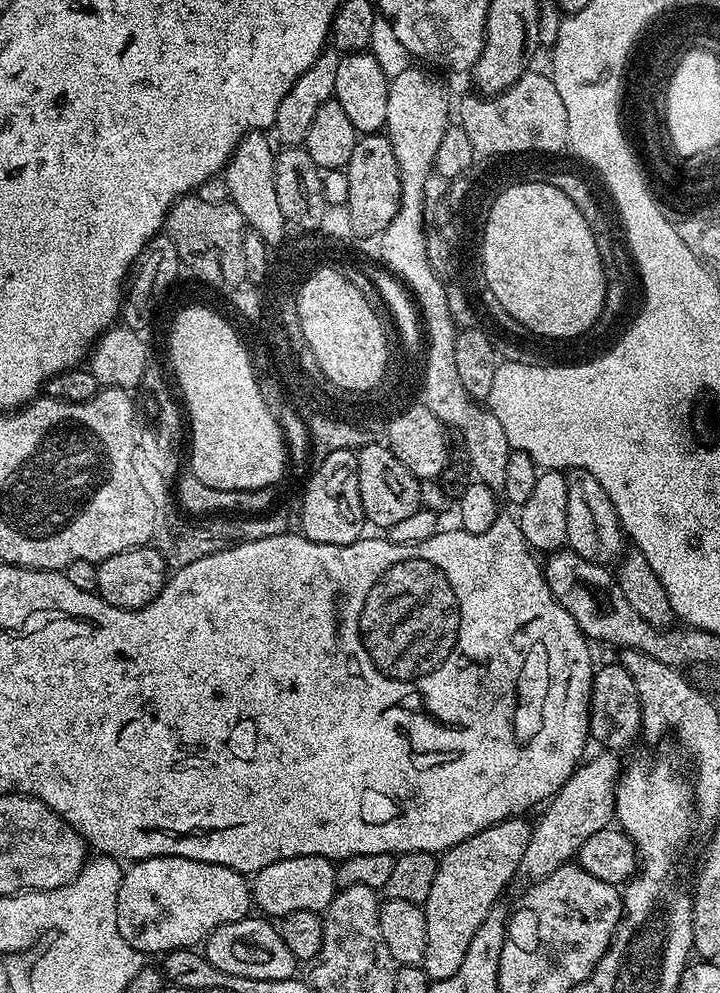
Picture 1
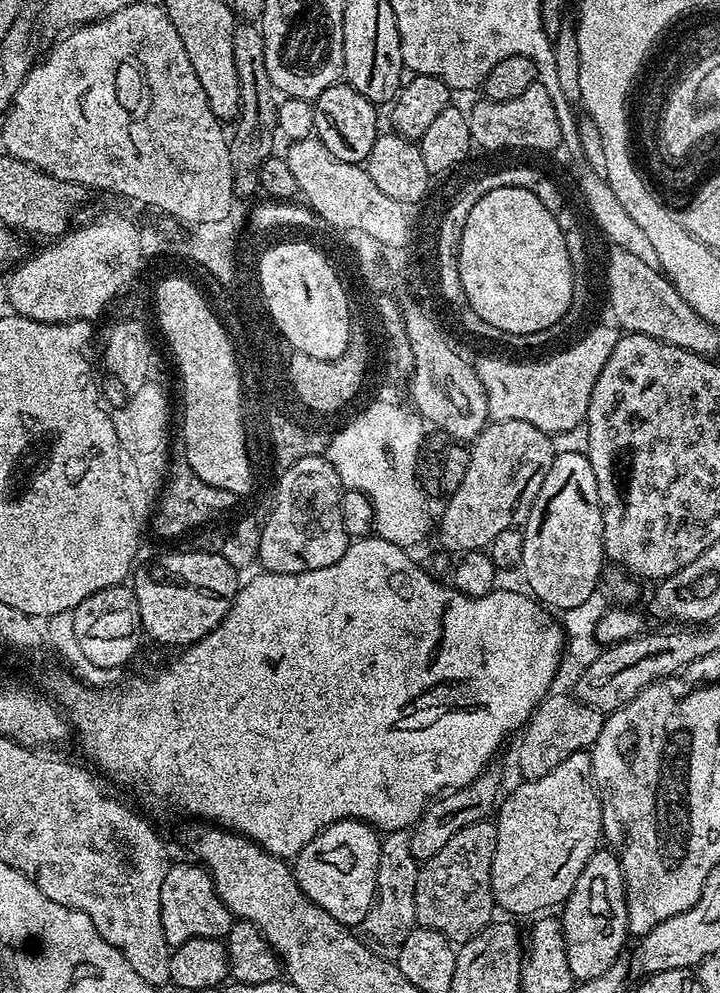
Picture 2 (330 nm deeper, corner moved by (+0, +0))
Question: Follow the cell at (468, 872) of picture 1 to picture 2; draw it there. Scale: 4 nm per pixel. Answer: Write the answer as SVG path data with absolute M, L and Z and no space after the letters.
M587 751L570 754L570 758L566 758L566 762L562 762L558 766L554 766L554 770L550 770L550 774L542 774L542 778L537 780L524 780L520 782L520 785L507 796L508 793L499 801L498 811L494 816L496 849L494 850L494 862L492 863L492 897L496 900L497 909L503 910L505 908L506 911L513 912L516 916L533 915L532 917L535 917L545 910L552 910L555 904L556 907L563 905L578 882L578 874L582 874L586 862L601 847L602 833L604 831L602 826L602 806L600 805L600 794L596 790L596 783L592 777L592 757Z

